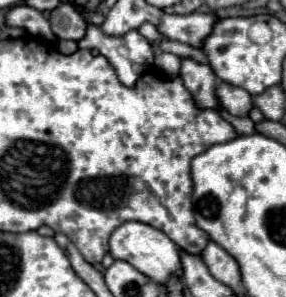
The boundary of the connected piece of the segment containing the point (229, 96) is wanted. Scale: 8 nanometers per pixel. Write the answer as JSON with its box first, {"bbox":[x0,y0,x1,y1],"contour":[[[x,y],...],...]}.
{"bbox":[215,81,253,117],"contour":[[[223,81],[217,83],[215,97],[217,97],[221,107],[225,107],[231,115],[237,115],[237,117],[247,117],[249,109],[253,107],[251,95],[245,89],[229,85],[229,83],[223,83]]]}

